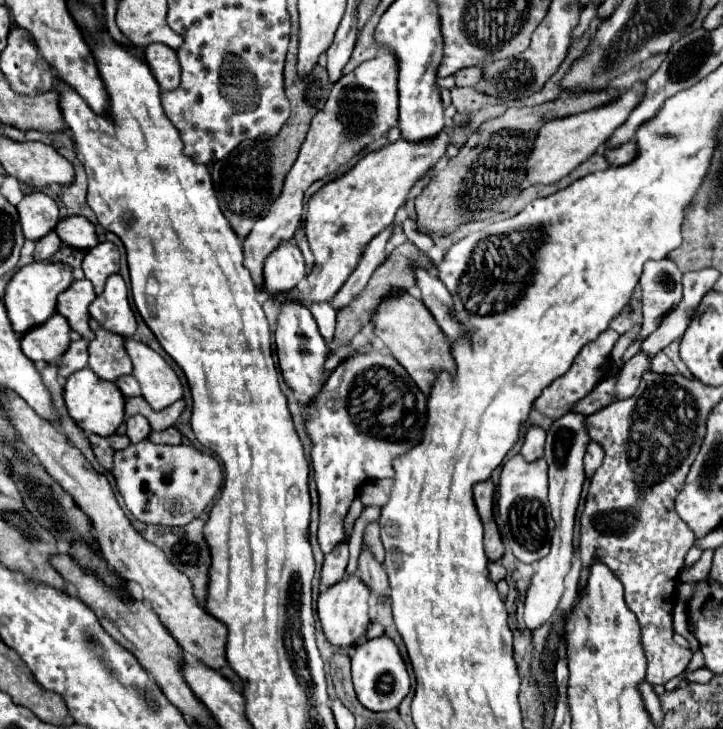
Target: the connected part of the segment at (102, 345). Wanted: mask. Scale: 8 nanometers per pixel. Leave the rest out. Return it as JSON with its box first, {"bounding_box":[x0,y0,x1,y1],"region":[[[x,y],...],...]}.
{"bounding_box":[89,326,131,382],"region":[[[95,326],[95,340],[89,342],[89,368],[101,378],[115,382],[123,374],[131,374],[131,360],[123,348],[125,338]]]}

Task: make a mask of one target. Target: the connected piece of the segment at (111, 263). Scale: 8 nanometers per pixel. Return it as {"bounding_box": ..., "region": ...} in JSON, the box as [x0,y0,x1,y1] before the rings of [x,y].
{"bounding_box":[83,242,119,294],"region":[[[101,242],[95,248],[85,252],[83,258],[83,272],[95,286],[95,292],[101,294],[105,288],[105,280],[119,270],[119,252],[115,244]]]}

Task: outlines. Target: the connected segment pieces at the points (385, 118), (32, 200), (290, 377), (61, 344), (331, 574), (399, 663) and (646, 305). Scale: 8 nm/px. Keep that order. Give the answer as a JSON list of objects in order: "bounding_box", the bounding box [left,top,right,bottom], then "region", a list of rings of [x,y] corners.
[{"bounding_box":[243,52,399,292],"region":[[[381,52],[377,58],[373,58],[373,60],[367,60],[367,62],[363,62],[359,68],[355,68],[353,72],[349,72],[349,74],[345,74],[337,84],[333,84],[333,88],[331,88],[331,94],[329,94],[329,100],[327,100],[327,104],[323,106],[323,110],[321,112],[317,112],[317,116],[311,120],[311,128],[309,128],[309,132],[307,132],[307,138],[305,138],[305,142],[303,142],[303,146],[301,146],[301,152],[299,152],[299,158],[295,160],[295,164],[293,164],[293,168],[289,170],[289,174],[287,174],[287,178],[285,178],[285,186],[283,186],[283,192],[279,194],[279,198],[275,200],[275,204],[271,206],[271,210],[267,212],[267,216],[263,216],[261,220],[257,220],[255,222],[255,226],[253,226],[253,230],[251,230],[251,234],[245,238],[245,242],[243,242],[243,252],[245,252],[245,268],[251,272],[251,278],[253,278],[253,282],[255,282],[255,286],[257,286],[257,290],[259,292],[263,292],[261,288],[263,288],[263,262],[265,262],[265,258],[267,258],[267,254],[271,254],[271,250],[273,248],[277,248],[279,246],[279,242],[283,242],[283,240],[291,240],[291,236],[295,234],[295,230],[297,230],[297,226],[299,226],[299,222],[301,222],[301,214],[303,214],[303,196],[305,196],[305,192],[307,192],[307,188],[315,182],[315,180],[319,180],[319,178],[323,178],[323,176],[327,176],[327,174],[331,174],[331,172],[335,172],[339,166],[343,166],[343,164],[347,164],[353,156],[357,156],[367,144],[371,144],[371,142],[375,142],[375,140],[379,140],[385,132],[389,132],[395,124],[397,124],[397,76],[399,76],[399,62],[397,62],[397,56],[395,54],[391,54],[391,52]]]},{"bounding_box":[17,192,59,242],"region":[[[43,192],[27,194],[17,204],[17,210],[19,210],[19,218],[21,218],[23,236],[33,242],[37,242],[45,234],[49,234],[59,222],[59,208],[57,208],[55,200]]]},{"bounding_box":[275,300,327,398],"region":[[[285,300],[281,304],[281,312],[277,316],[275,342],[277,342],[277,356],[285,382],[293,390],[305,392],[309,398],[315,396],[315,392],[319,390],[319,384],[315,382],[323,376],[323,364],[327,360],[327,344],[319,334],[317,322],[313,320],[309,308],[303,306],[299,300]]]},{"bounding_box":[21,314,69,362],"region":[[[61,314],[51,316],[37,328],[31,328],[27,334],[21,336],[21,350],[33,362],[55,362],[67,350],[69,338],[69,324]]]},{"bounding_box":[321,542,349,588],"region":[[[347,542],[337,544],[337,546],[333,548],[333,552],[329,552],[329,554],[325,556],[323,570],[321,570],[321,588],[329,588],[329,586],[337,584],[337,582],[345,576],[347,560],[349,560]]]},{"bounding_box":[351,636,409,712],"region":[[[381,636],[369,640],[355,648],[355,656],[351,658],[351,674],[357,700],[371,712],[389,712],[395,710],[401,700],[409,694],[409,674],[407,666],[389,636]]]},{"bounding_box":[635,258,681,342],"region":[[[667,258],[647,262],[639,280],[643,292],[643,324],[635,342],[645,340],[659,328],[663,318],[681,302],[681,270]]]}]

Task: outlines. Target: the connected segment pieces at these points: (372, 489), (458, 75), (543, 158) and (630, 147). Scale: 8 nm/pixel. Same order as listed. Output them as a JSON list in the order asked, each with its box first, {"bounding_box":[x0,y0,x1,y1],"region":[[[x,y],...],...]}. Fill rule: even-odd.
[{"bounding_box":[359,480,391,506],"region":[[[377,480],[363,486],[359,498],[365,506],[385,506],[391,492],[391,480]]]},{"bounding_box":[453,68,481,88],"region":[[[463,68],[463,70],[455,72],[453,76],[455,76],[455,86],[457,88],[461,88],[461,86],[473,86],[475,80],[479,80],[481,70],[479,68]]]},{"bounding_box":[525,82,645,186],"region":[[[637,82],[633,88],[623,90],[619,100],[603,106],[601,110],[591,110],[591,112],[573,114],[573,116],[567,116],[567,118],[557,118],[557,120],[545,122],[541,126],[539,136],[533,144],[533,150],[531,150],[531,154],[525,162],[527,184],[529,186],[533,186],[533,184],[555,184],[557,180],[567,176],[573,168],[583,164],[609,138],[609,132],[617,130],[627,120],[627,116],[635,108],[637,100],[643,96],[643,92],[645,92],[645,84]]]},{"bounding_box":[603,140,637,166],"region":[[[631,140],[631,142],[627,142],[615,150],[607,150],[603,156],[607,160],[611,160],[611,166],[623,166],[637,156],[637,144]]]}]

